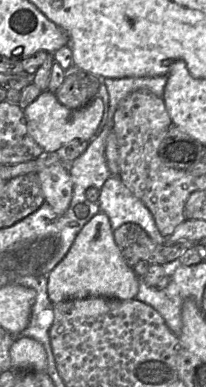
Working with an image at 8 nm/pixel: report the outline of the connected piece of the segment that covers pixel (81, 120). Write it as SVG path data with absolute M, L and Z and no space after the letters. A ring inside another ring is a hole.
M49 91L41 92L30 105L23 109L28 133L44 152L56 152L74 140L89 142L96 137L103 111L103 100L99 97L95 97L83 108L69 109L59 103L56 95Z

